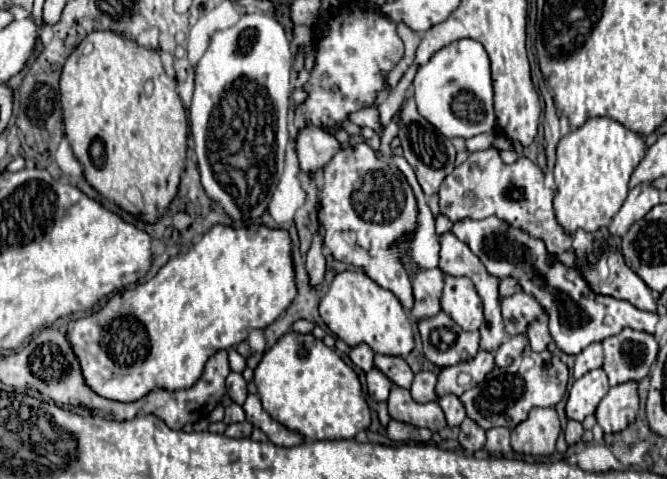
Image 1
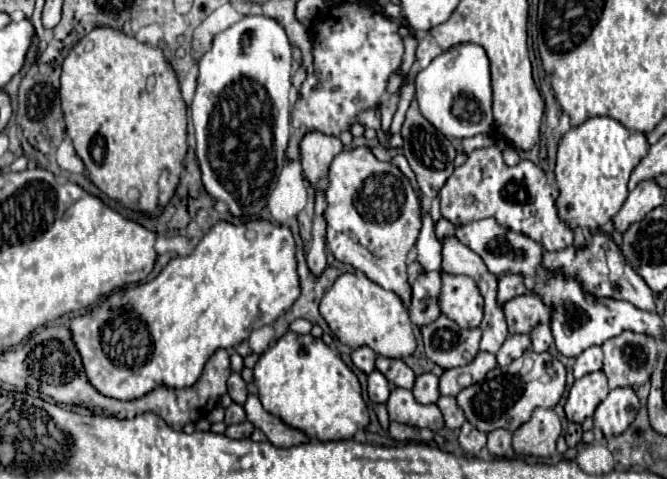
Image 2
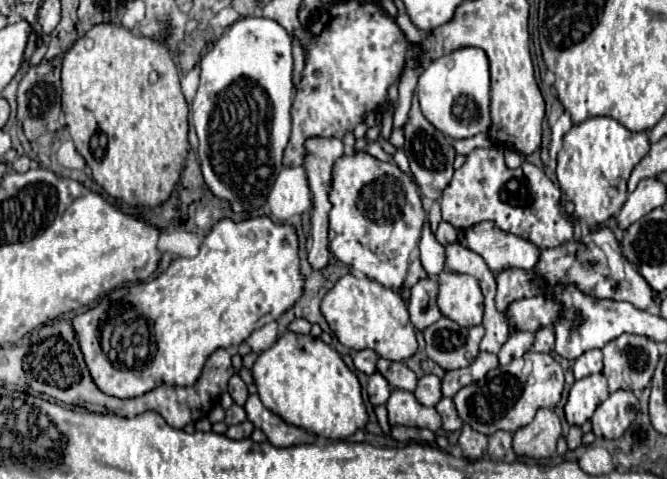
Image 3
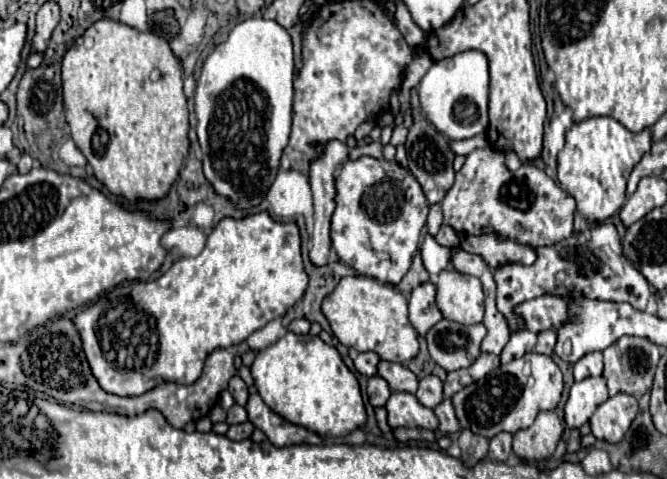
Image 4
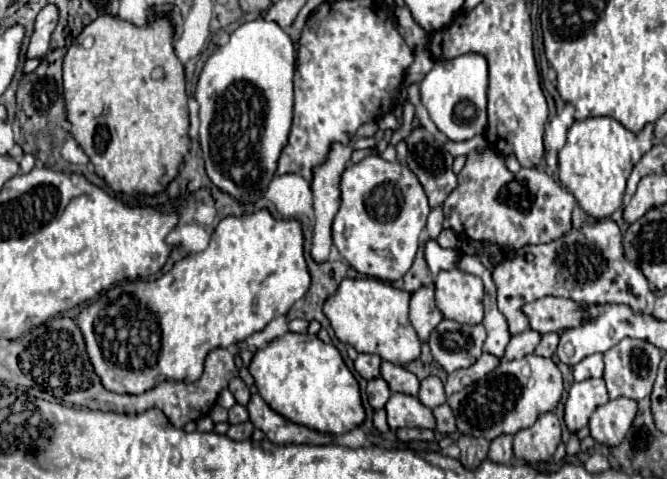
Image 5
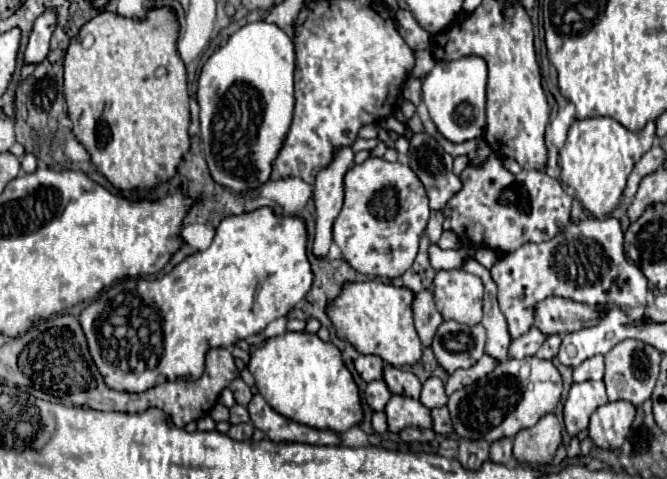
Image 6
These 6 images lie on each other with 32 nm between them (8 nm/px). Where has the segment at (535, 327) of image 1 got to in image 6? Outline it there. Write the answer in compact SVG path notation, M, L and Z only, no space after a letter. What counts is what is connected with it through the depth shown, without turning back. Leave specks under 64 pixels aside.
M552 334L552 336L548 336L548 340L544 340L544 344L538 348L536 356L538 356L538 358L544 358L544 360L552 360L552 358L558 354L558 348L560 348L560 336L558 336L558 334Z

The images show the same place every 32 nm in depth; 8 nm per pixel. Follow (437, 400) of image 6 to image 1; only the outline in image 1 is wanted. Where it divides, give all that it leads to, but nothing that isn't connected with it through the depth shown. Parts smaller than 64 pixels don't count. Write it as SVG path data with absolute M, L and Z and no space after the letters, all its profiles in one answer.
M422 370L422 372L414 374L410 394L416 402L430 402L430 400L438 398L436 392L434 392L434 386L436 386L436 374L428 372L428 370Z

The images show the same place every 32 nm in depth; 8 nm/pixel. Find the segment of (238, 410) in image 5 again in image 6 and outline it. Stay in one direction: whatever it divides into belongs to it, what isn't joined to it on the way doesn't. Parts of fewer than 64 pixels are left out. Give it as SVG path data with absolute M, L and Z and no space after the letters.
M234 404L232 408L230 408L230 424L240 424L240 422L248 422L250 418L248 418L248 410L244 408L244 406L240 406L240 404Z

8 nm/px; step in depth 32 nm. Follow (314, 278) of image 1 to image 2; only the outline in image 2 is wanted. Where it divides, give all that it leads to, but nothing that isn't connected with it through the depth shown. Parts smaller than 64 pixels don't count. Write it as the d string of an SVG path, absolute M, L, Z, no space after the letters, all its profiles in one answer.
M322 192L316 194L316 214L314 214L314 230L312 230L312 246L306 254L306 262L308 262L308 268L310 272L318 278L324 270L326 270L326 222L324 222L324 212L326 208L326 202L324 202L324 196Z

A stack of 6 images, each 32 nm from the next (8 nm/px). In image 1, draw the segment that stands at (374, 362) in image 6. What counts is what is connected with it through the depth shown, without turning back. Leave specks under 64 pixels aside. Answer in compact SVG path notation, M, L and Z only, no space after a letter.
M358 344L350 350L350 360L362 368L364 372L370 372L374 368L374 352L372 348L368 348L368 344Z

